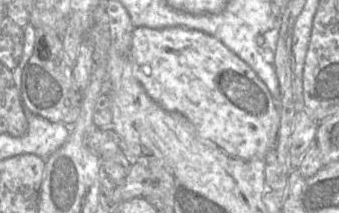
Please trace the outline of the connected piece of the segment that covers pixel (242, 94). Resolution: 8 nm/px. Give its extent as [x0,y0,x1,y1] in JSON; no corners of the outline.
[130,27,279,161]

